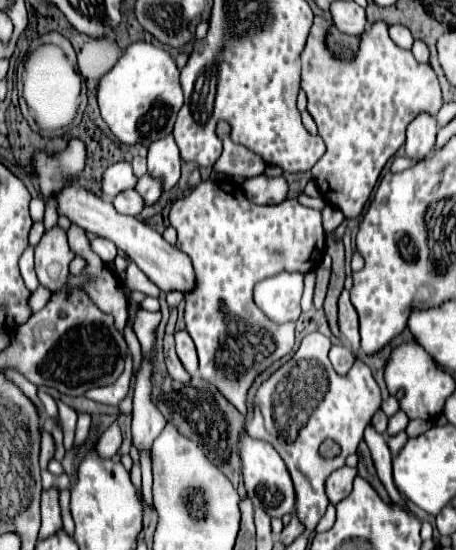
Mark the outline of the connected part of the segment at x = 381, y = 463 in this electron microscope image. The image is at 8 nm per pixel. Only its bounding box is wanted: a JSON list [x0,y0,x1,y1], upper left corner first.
[364,425,408,509]

